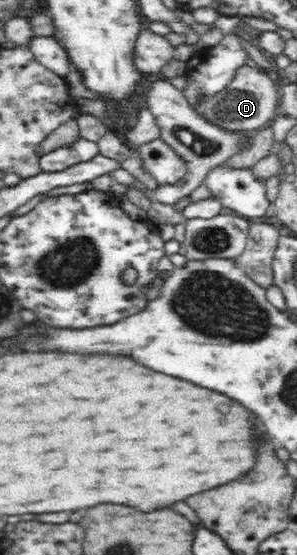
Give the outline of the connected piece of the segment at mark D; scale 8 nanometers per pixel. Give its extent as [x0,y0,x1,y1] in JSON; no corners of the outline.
[203,66,280,132]

